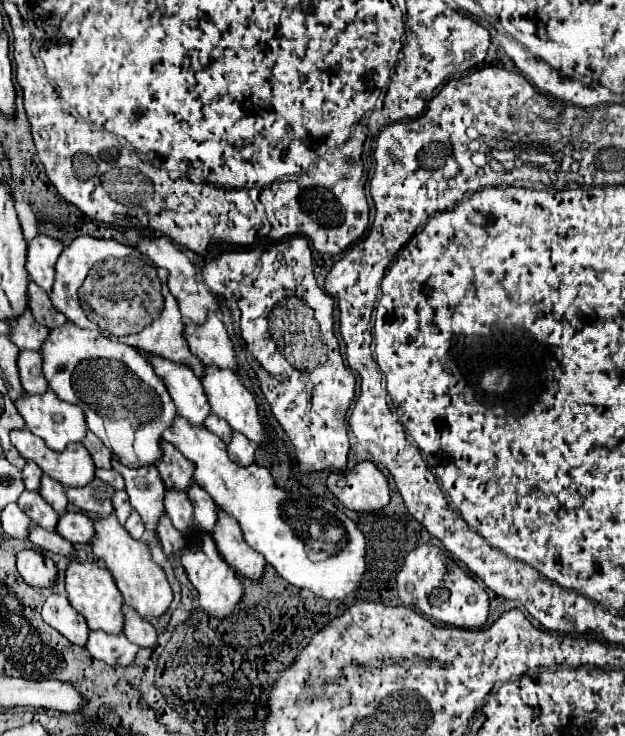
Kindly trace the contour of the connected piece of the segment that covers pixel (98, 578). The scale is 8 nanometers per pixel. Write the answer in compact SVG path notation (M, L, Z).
M71 562L65 576L65 590L71 606L87 620L91 630L103 630L107 634L123 634L123 596L109 570L89 562Z

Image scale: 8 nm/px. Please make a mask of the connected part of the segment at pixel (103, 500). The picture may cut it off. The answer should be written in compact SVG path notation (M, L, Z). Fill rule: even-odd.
M95 478L91 484L83 488L67 490L67 498L71 504L97 516L111 516L115 512L113 502L111 502L113 494L115 494L115 488L101 482L99 478Z

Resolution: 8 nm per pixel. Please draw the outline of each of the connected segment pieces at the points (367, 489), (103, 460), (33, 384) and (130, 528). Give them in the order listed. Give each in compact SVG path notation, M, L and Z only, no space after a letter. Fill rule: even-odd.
M363 460L347 470L331 470L327 488L343 506L357 512L379 510L389 502L387 478L369 460Z
M87 432L85 440L83 440L83 446L91 452L97 468L111 468L111 452L93 432Z
M31 350L21 352L19 360L17 360L17 366L19 366L23 388L29 394L39 394L41 396L41 394L45 394L49 390L47 378L43 376L41 352L31 352Z
M133 512L133 514L129 516L129 520L125 522L125 530L127 530L133 538L137 538L137 540L143 538L145 528L143 528L143 520L139 520L139 514L137 514L137 512Z

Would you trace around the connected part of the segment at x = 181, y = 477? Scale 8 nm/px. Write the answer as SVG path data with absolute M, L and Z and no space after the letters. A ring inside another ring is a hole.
M169 442L163 444L163 460L159 460L157 468L169 490L177 490L185 494L191 490L195 464L187 460L173 444Z

